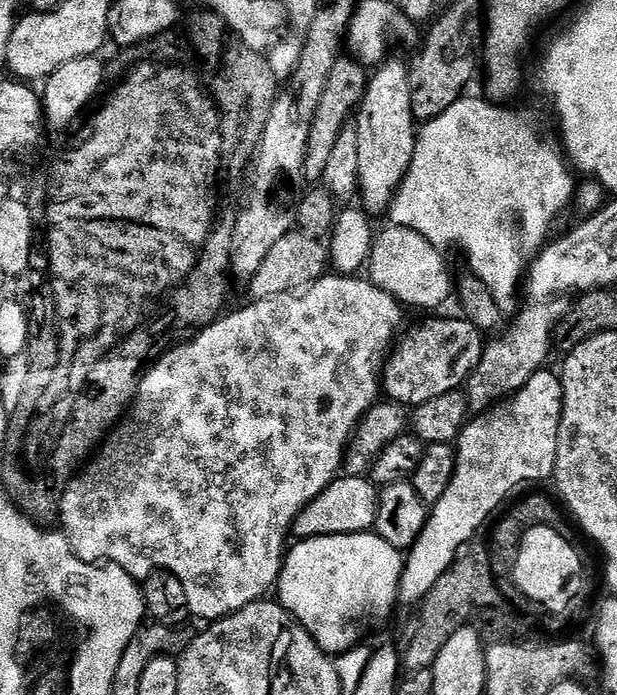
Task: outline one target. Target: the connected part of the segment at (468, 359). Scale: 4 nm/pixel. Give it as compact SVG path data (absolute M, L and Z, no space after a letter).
M428 320L406 332L397 339L382 373L382 388L387 399L397 400L399 404L415 406L463 389L478 362L482 362L486 340L469 320Z

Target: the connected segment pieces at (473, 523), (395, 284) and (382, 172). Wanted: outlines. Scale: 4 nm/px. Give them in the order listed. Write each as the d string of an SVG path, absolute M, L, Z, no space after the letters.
M541 370L526 382L508 399L492 405L487 412L473 415L465 424L464 429L455 441L456 469L454 478L450 478L450 486L438 502L431 505L428 521L418 534L418 542L407 549L404 569L400 575L399 603L419 605L451 564L455 564L460 552L476 536L476 531L497 515L496 507L519 486L523 480L544 480L553 475L556 470L556 455L558 454L558 430L562 422L562 382L555 371Z
M388 226L385 232L377 231L372 241L372 252L368 256L366 265L367 279L372 281L374 287L378 290L386 290L401 305L412 308L440 308L454 292L454 276L448 273L448 268L444 265L445 253L433 246L422 234L418 234L409 228L397 228Z
M391 60L371 73L364 99L354 116L358 130L358 196L364 199L362 208L368 214L387 213L391 209L392 200L408 173L418 131L418 121L412 117L410 106L409 65L405 61L403 64L400 60Z

